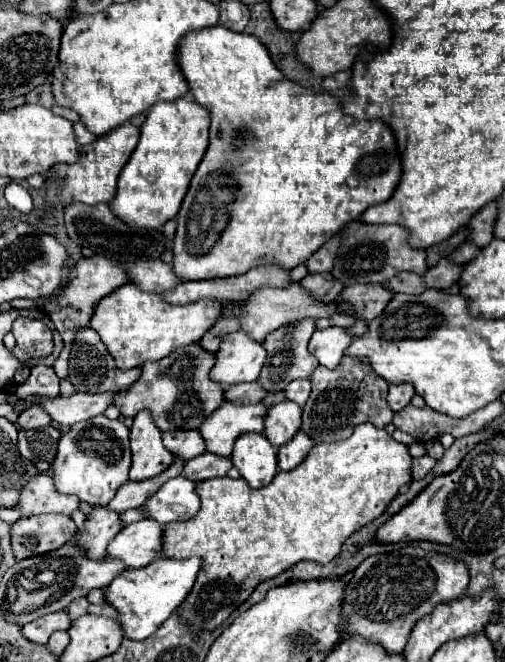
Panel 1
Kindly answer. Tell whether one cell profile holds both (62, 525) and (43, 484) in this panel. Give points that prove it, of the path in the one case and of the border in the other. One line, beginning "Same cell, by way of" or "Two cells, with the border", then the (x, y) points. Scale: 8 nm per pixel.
Two cells, with the border (23, 516), (43, 515), (50, 513), (61, 513), (64, 515), (72, 516)

